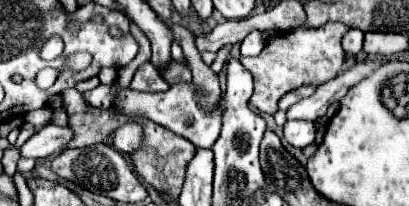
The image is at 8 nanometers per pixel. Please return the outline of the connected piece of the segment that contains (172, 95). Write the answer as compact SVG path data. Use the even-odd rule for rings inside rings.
M194 81L176 83L170 87L170 91L164 91L164 93L140 93L140 91L132 91L132 89L120 89L114 105L118 109L122 109L126 115L146 115L154 123L174 131L176 135L180 135L180 137L192 141L196 147L204 147L204 149L210 149L214 145L214 141L218 139L220 129L222 129L222 115L224 115L222 105L216 103L212 109L202 107L200 97L198 97L198 85Z

